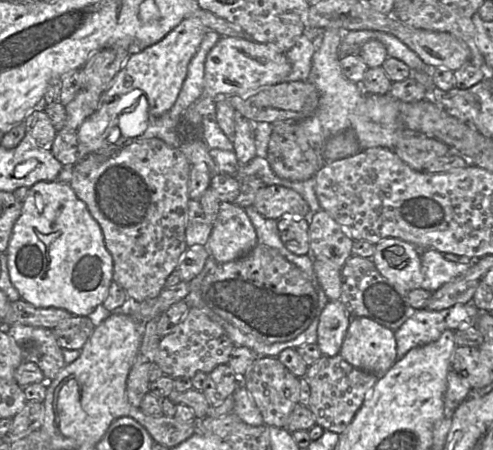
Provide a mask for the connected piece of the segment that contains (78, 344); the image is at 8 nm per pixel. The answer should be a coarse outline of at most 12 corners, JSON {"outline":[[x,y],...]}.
{"outline":[[70,316],[50,330],[62,349],[81,350],[95,326]]}

